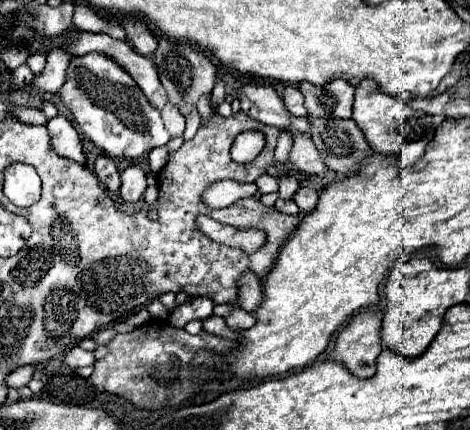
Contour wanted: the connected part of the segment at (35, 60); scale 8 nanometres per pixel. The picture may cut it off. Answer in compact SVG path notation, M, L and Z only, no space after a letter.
M35 52L35 54L31 54L31 56L29 56L27 66L31 68L31 72L33 72L35 76L37 76L37 74L43 70L43 66L45 66L45 62L47 62L45 58L47 58L47 56L45 56L43 52Z

